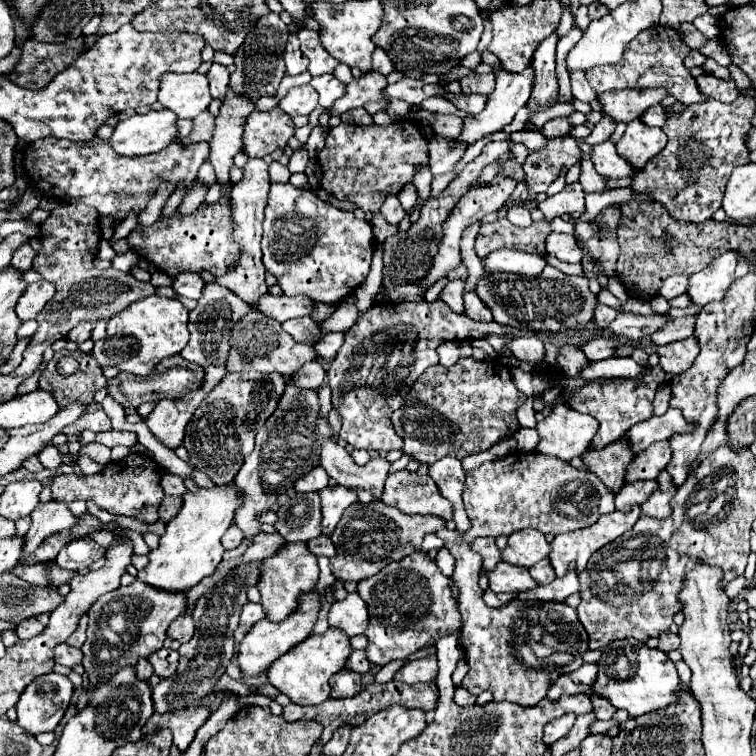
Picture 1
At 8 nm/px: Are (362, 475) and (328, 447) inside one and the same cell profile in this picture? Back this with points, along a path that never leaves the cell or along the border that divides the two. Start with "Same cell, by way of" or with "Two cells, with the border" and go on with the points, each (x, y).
Same cell, by way of (343, 464)

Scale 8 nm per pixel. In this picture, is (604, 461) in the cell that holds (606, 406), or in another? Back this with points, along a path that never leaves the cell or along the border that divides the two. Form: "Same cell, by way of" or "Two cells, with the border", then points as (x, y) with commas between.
Two cells, with the border (596, 450), (605, 448)

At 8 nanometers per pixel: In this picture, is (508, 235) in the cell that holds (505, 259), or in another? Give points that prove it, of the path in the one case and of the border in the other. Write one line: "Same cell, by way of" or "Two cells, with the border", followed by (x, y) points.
Two cells, with the border (482, 259), (486, 258), (489, 254), (491, 254), (491, 252), (502, 249), (522, 250), (523, 252), (528, 252), (531, 254), (536, 254), (545, 257)

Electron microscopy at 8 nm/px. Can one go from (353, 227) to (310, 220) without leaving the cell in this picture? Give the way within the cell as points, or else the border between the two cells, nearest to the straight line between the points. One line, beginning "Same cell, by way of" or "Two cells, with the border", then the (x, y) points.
Same cell, by way of (327, 225)

